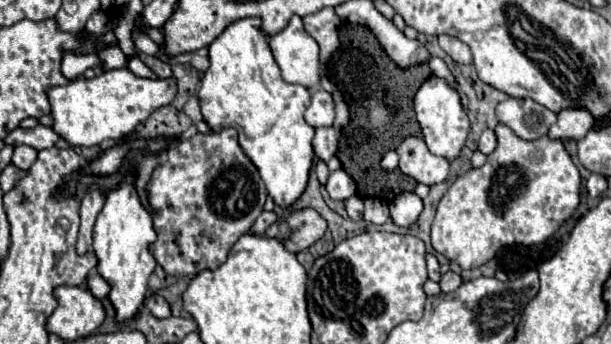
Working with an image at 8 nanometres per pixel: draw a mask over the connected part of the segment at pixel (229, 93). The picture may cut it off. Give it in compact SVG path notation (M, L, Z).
M256 17L228 25L208 49L210 67L202 73L202 87L198 91L204 121L212 131L234 127L242 151L256 165L274 203L282 209L294 205L308 185L314 161L314 129L304 121L304 111L310 103L308 89L290 85L280 77L280 69Z

